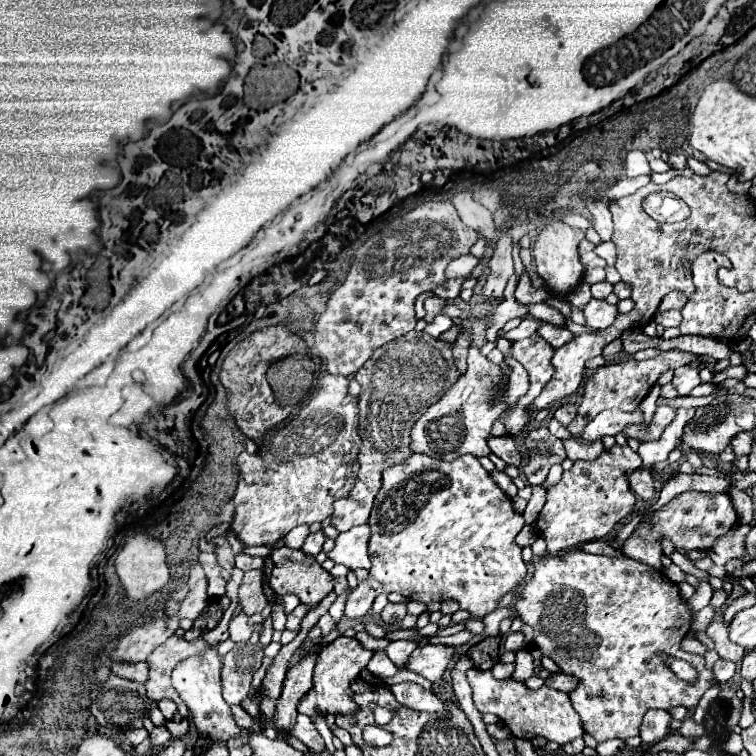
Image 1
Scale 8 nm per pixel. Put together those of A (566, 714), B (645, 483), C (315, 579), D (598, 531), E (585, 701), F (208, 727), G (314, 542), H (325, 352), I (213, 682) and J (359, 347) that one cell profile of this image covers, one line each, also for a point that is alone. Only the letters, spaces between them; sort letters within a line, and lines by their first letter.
A
B
C
D
E
F I
G
H J

